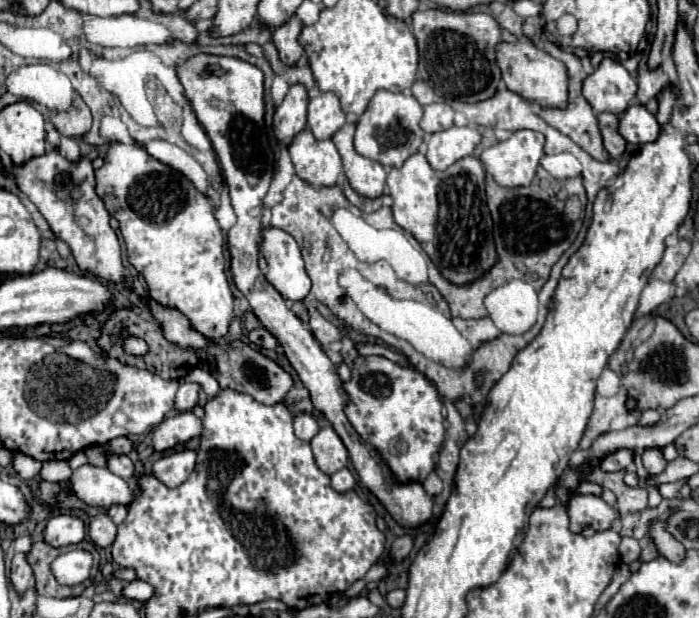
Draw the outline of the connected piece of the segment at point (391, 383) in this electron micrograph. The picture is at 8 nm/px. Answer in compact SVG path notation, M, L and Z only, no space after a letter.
M358 356L352 366L352 376L348 382L342 384L344 392L348 394L348 404L344 408L350 424L354 430L372 444L384 458L384 462L394 470L394 478L398 482L424 482L426 476L436 468L434 456L438 454L446 430L442 418L442 398L434 382L430 382L420 370L414 366L400 366L384 356Z

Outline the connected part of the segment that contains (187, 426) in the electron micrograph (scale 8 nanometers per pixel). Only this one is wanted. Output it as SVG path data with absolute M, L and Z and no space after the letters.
M178 412L160 422L160 426L152 434L152 446L156 452L172 450L178 444L188 442L190 438L200 436L202 422L192 412Z

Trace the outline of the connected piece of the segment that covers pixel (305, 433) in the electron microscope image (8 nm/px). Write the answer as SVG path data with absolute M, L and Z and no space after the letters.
M298 414L294 418L294 432L300 440L310 442L314 438L314 434L318 432L318 424L310 414Z

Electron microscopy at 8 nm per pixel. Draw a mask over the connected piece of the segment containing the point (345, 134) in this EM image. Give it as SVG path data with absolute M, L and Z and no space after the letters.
M344 124L334 136L332 142L338 146L344 174L350 186L364 198L378 198L384 194L386 184L386 168L380 162L364 158L356 154L352 138L354 138L354 124Z

